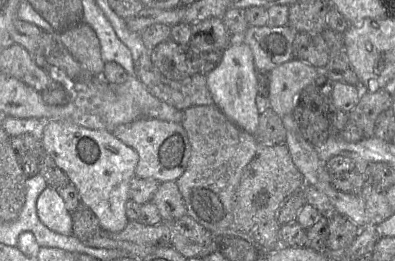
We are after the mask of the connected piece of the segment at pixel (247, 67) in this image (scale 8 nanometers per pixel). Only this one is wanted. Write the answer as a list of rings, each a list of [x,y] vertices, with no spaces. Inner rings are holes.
[[[240,39],[234,40],[222,51],[218,66],[206,75],[207,87],[214,104],[229,120],[251,135],[254,135],[259,123],[256,76],[252,50]]]

